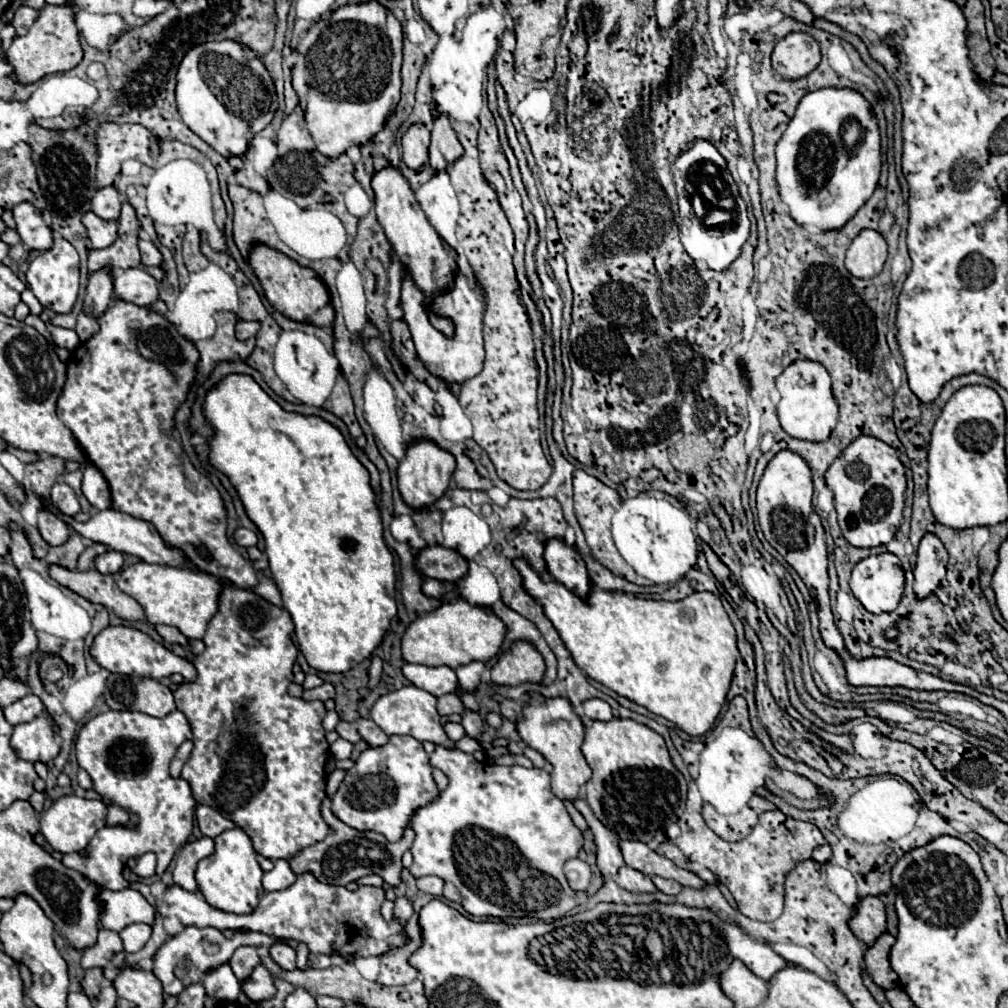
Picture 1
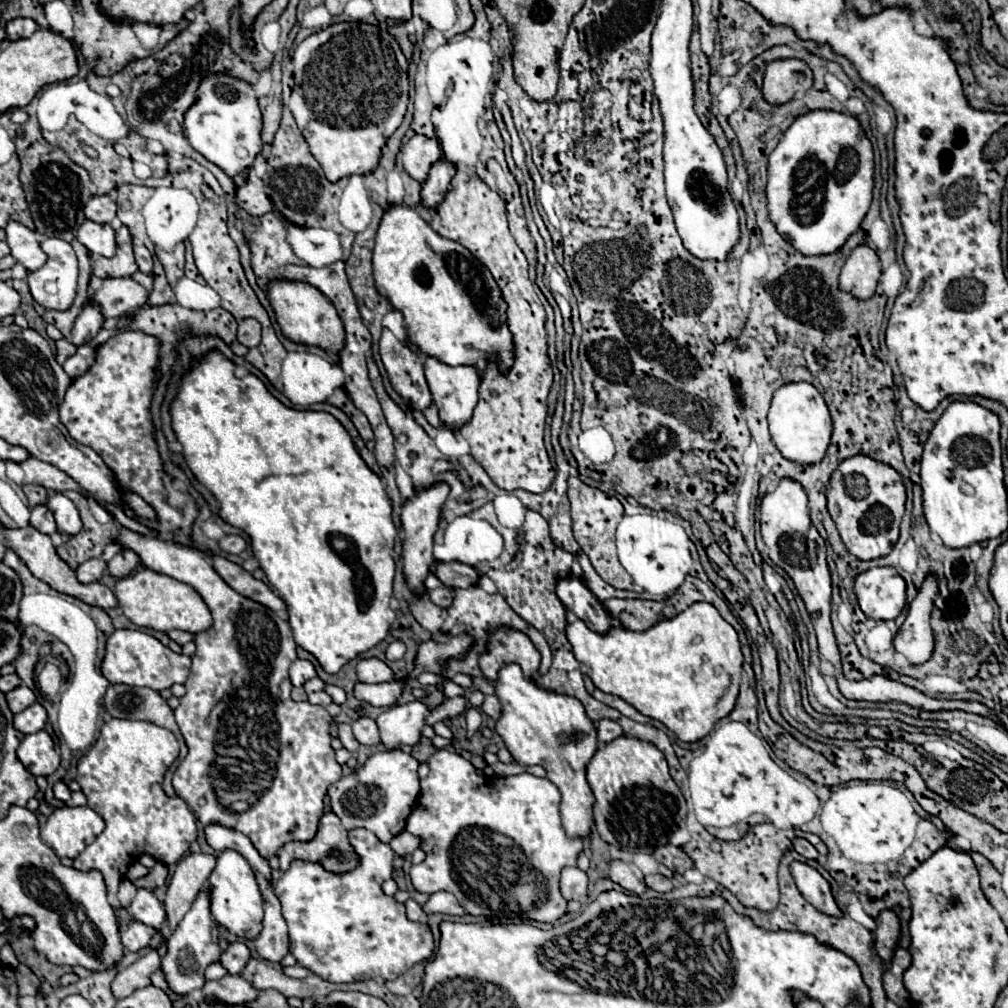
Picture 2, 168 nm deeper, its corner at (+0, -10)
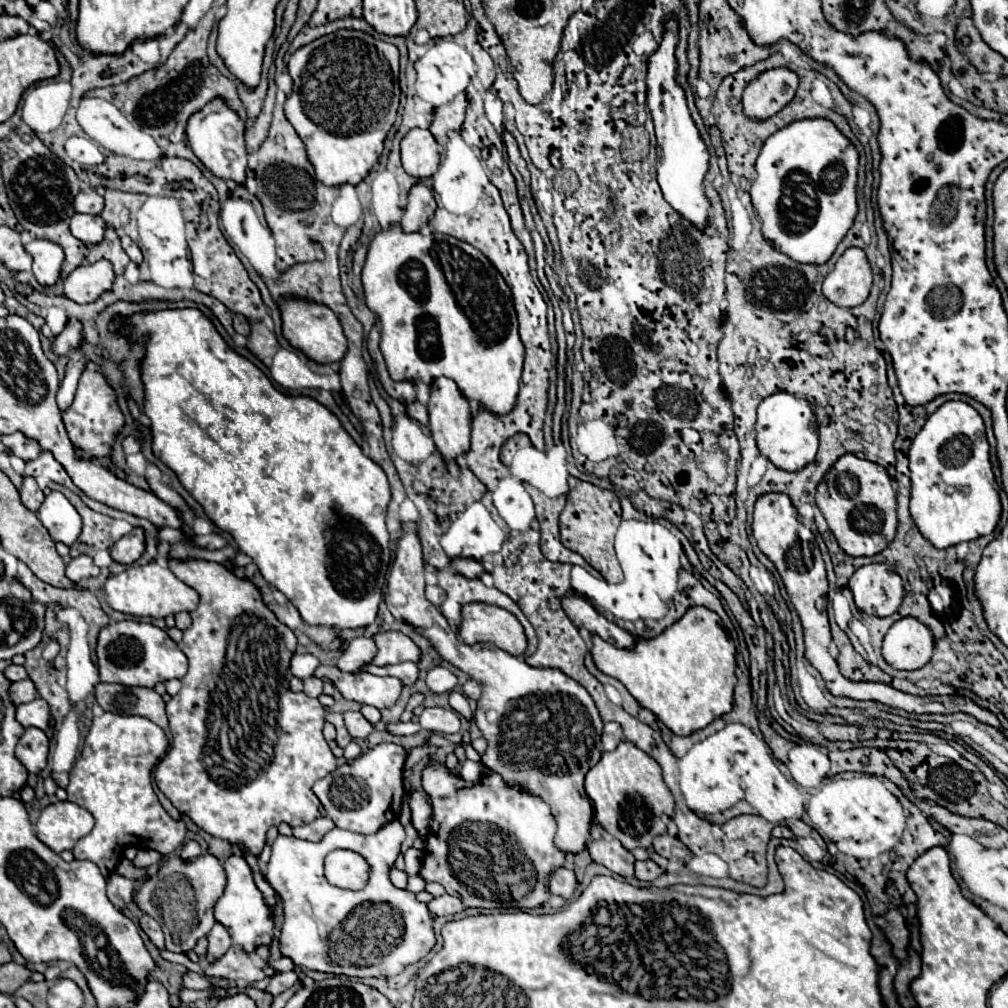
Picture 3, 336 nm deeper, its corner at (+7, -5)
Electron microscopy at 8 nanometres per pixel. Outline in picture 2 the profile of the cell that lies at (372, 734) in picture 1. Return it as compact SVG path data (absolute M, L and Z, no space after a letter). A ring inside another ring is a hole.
M361 716L361 718L357 718L351 726L353 726L355 738L357 738L361 744L365 744L365 746L375 746L375 744L381 742L375 720L371 720L371 718L367 718L367 716Z

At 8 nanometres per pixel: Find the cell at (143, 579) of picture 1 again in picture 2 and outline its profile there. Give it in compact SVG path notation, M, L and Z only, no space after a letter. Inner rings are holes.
M143 570L121 578L115 584L115 596L119 600L123 614L133 624L143 628L153 628L161 632L169 632L177 628L177 630L187 630L191 634L199 634L213 624L207 604L191 586L153 570Z

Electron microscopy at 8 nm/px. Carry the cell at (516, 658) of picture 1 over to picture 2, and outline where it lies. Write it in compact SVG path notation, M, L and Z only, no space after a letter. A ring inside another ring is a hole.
M499 626L491 630L487 648L479 654L479 666L485 678L497 680L499 668L509 662L517 662L523 668L523 674L531 678L539 670L541 654L537 652L527 634L515 628Z

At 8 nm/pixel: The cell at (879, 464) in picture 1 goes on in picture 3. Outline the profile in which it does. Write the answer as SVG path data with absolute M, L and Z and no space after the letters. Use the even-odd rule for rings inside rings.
M852 453L840 457L816 491L816 505L828 521L838 545L850 557L876 555L888 547L896 533L896 493L888 471L872 461L858 459Z

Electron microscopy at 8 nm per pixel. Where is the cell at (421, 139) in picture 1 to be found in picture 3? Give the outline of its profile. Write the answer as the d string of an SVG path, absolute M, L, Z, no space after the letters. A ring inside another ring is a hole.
M412 129L400 143L402 167L416 179L430 179L438 169L438 143L428 129Z

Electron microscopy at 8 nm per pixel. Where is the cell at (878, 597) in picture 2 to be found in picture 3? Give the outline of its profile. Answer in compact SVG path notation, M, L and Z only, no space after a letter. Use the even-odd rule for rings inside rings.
M884 563L860 567L850 577L850 591L854 595L856 607L876 617L892 615L904 597L900 575Z

